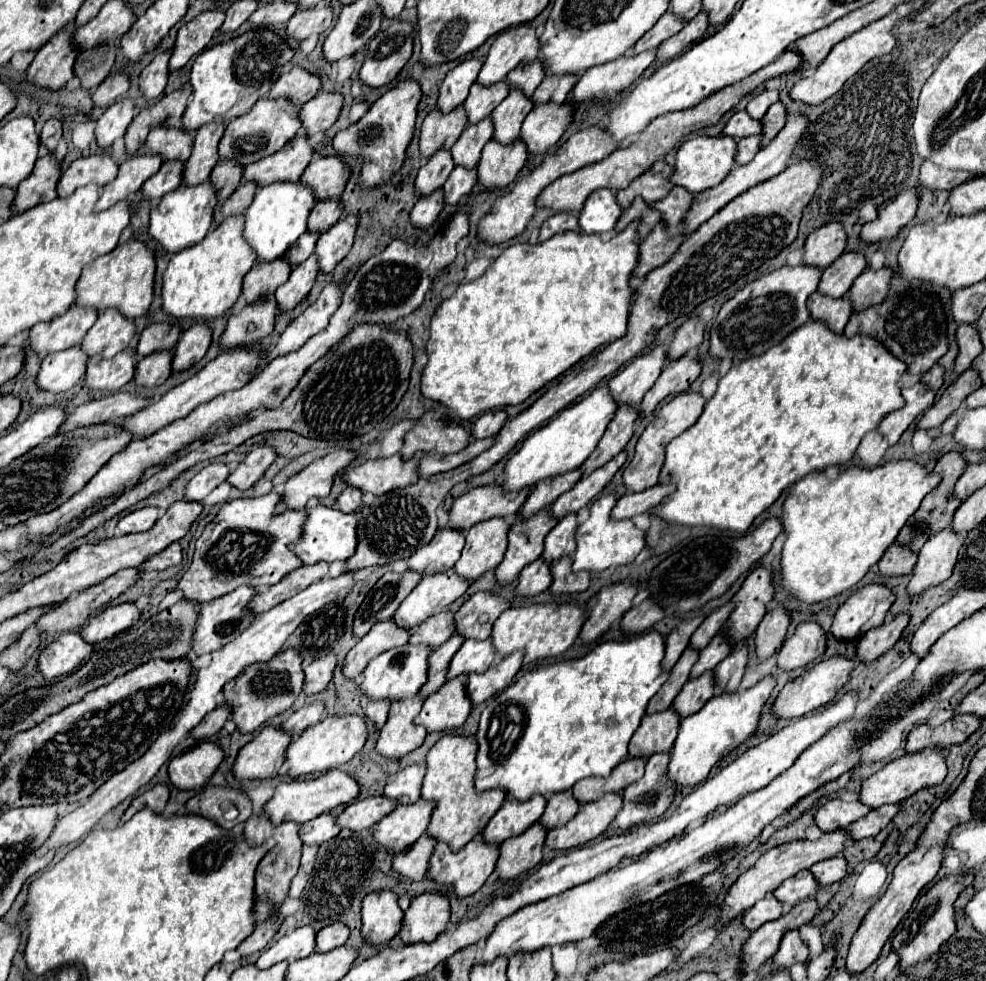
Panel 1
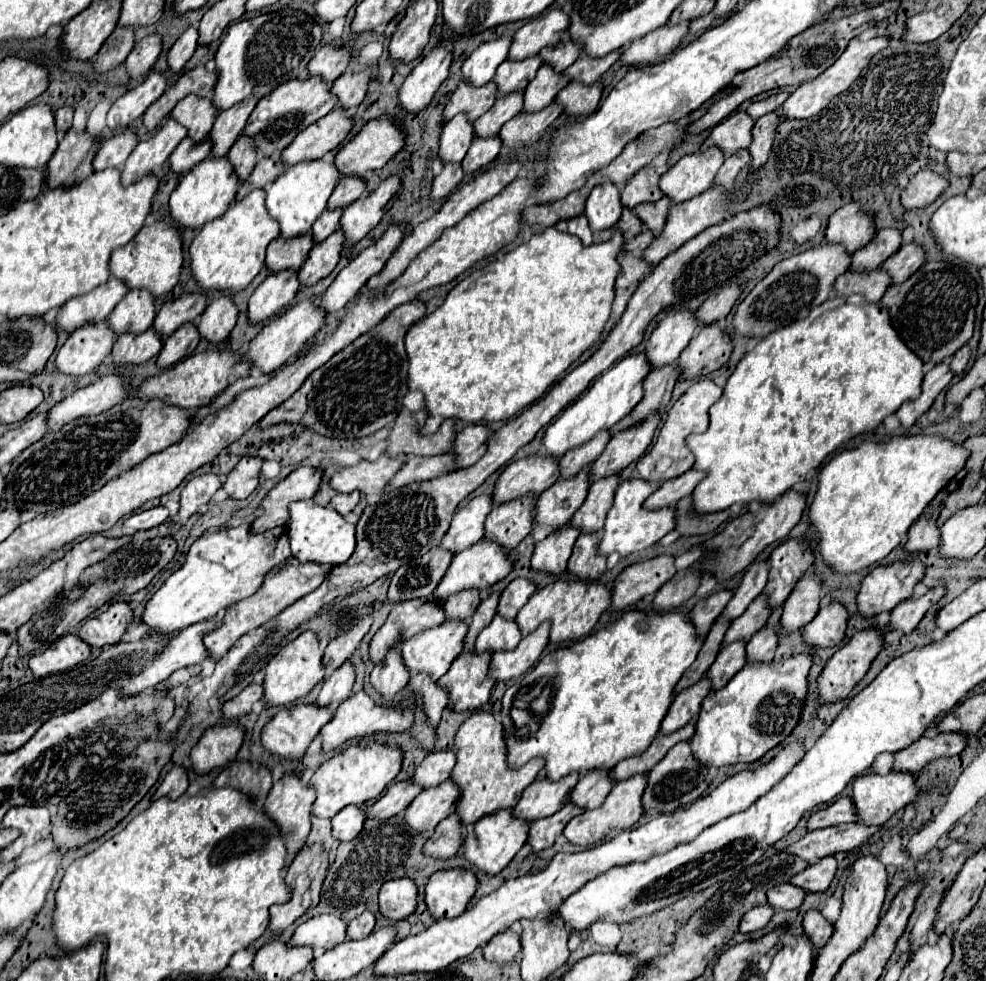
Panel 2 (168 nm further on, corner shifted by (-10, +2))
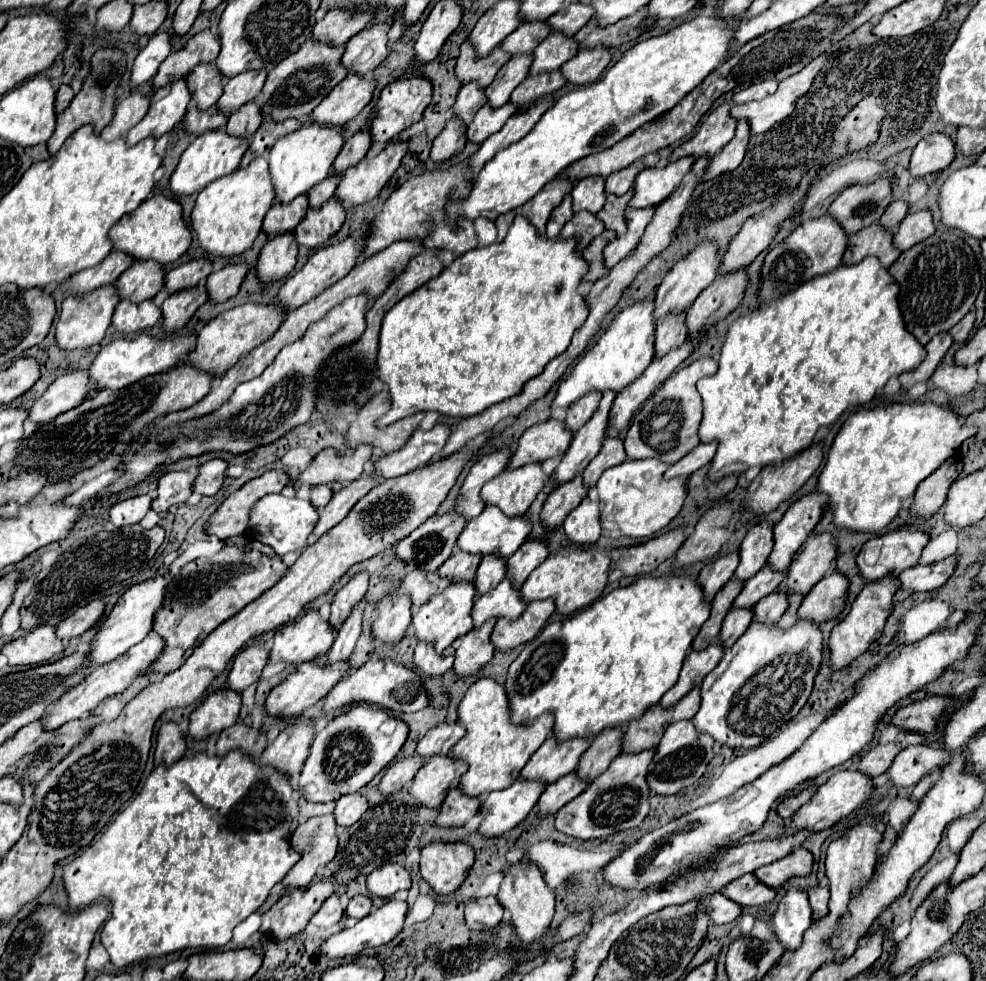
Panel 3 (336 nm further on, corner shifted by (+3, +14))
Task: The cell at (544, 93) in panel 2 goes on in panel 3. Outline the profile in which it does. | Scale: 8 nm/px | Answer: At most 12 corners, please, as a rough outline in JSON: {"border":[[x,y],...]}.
{"border":[[552,32],[534,50],[530,76],[558,70],[578,52],[574,38]]}

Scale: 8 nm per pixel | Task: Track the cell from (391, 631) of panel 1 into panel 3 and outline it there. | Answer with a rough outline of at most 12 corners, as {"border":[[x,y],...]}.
{"border":[[414,568],[398,592],[410,594],[414,610],[452,580]]}

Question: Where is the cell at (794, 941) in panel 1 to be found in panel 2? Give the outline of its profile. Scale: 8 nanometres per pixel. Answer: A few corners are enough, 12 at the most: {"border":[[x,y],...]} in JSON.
{"border":[[819,910],[803,918],[803,932],[819,950],[831,938],[833,926]]}

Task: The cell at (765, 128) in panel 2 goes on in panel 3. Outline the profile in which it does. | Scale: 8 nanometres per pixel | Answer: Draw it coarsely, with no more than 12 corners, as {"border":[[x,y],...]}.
{"border":[[746,120],[734,138],[712,156],[704,182],[732,172],[742,162],[748,140]]}

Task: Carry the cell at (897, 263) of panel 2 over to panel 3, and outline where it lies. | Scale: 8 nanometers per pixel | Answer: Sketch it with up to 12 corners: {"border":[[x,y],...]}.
{"border":[[930,210],[908,214],[894,244],[908,250],[936,232]]}

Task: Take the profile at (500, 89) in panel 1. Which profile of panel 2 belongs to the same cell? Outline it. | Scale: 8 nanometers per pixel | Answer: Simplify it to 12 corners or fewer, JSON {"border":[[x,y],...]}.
{"border":[[539,56],[505,60],[493,76],[497,96],[525,90]]}

